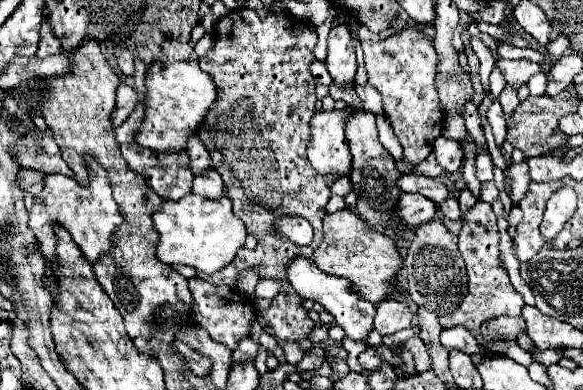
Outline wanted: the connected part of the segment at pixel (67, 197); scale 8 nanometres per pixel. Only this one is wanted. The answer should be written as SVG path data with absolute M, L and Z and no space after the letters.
M83 155L83 159L85 159L85 167L89 169L89 177L91 177L89 185L81 185L73 177L65 177L65 175L47 175L43 179L43 191L39 195L35 195L35 203L29 211L29 227L35 231L39 249L49 261L51 261L51 257L55 257L55 253L53 253L55 251L55 233L51 229L53 221L61 223L71 233L75 245L83 251L83 255L87 257L87 261L91 265L97 261L97 257L101 253L105 253L113 247L113 233L123 223L123 217L113 199L107 171L95 161L95 157Z

